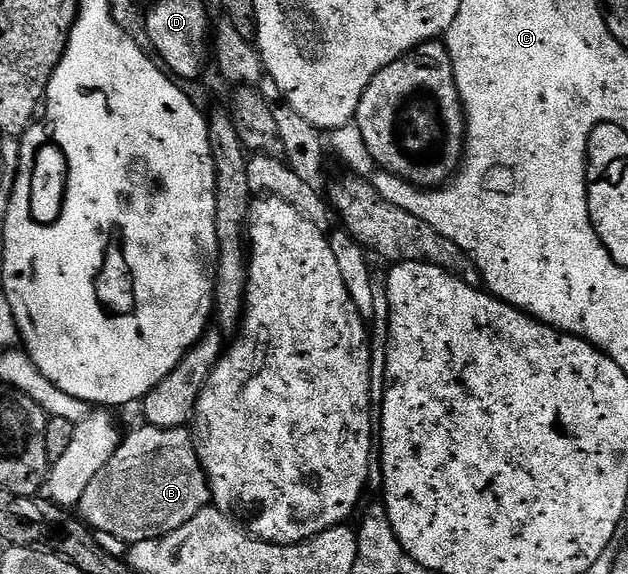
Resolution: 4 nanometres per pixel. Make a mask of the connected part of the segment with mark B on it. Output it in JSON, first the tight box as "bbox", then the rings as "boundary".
{"bbox":[79,425,211,545],"boundary":[[[141,425],[138,431],[126,434],[111,461],[107,461],[107,465],[103,465],[99,473],[95,473],[91,485],[87,485],[83,492],[79,504],[80,518],[88,523],[98,536],[110,535],[111,538],[125,543],[124,545],[162,539],[175,533],[175,529],[183,529],[183,525],[187,525],[187,521],[191,521],[195,513],[199,513],[211,503],[211,479],[209,483],[208,477],[205,476],[206,468],[197,455],[194,436],[190,432],[188,435],[187,432],[185,427],[159,429]]]}

